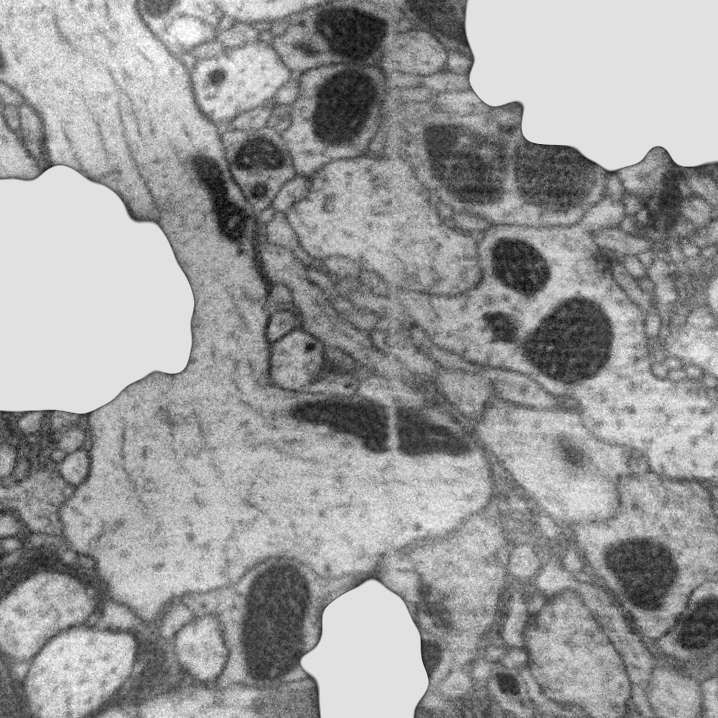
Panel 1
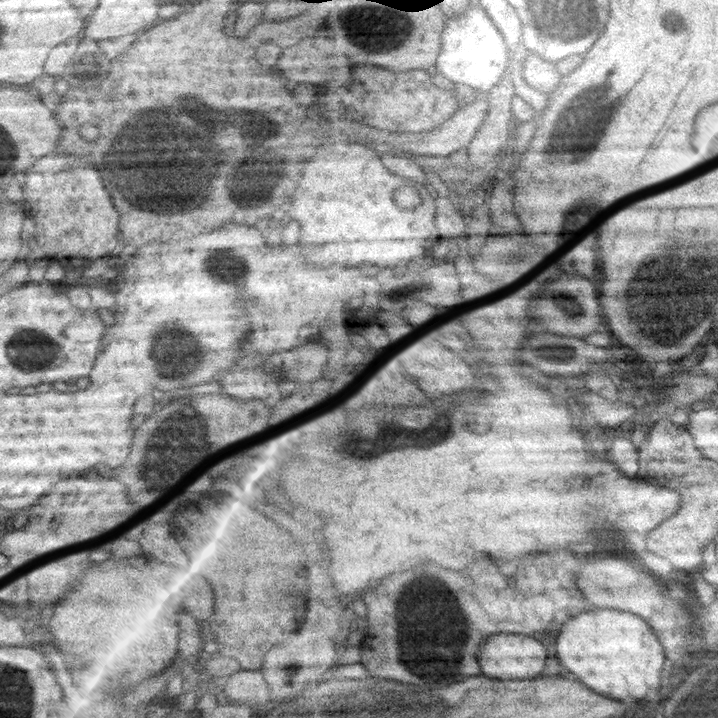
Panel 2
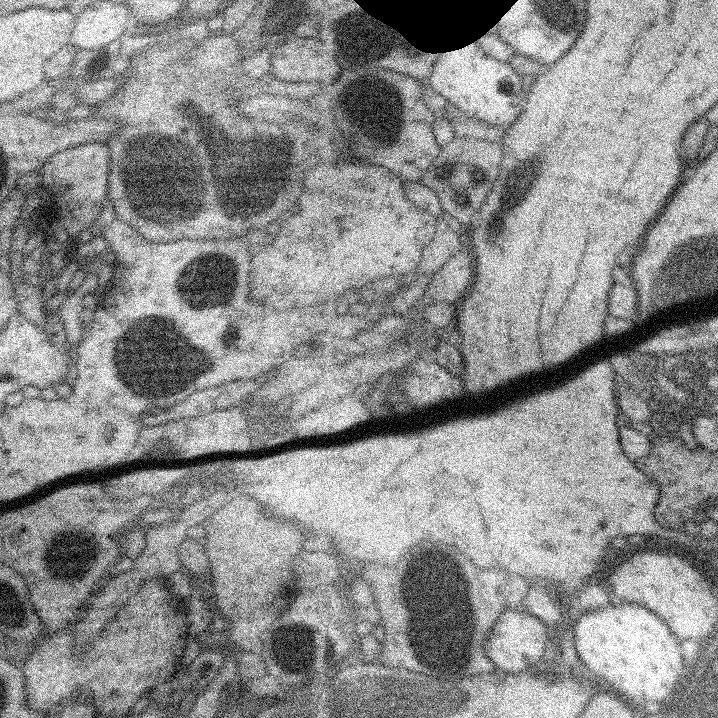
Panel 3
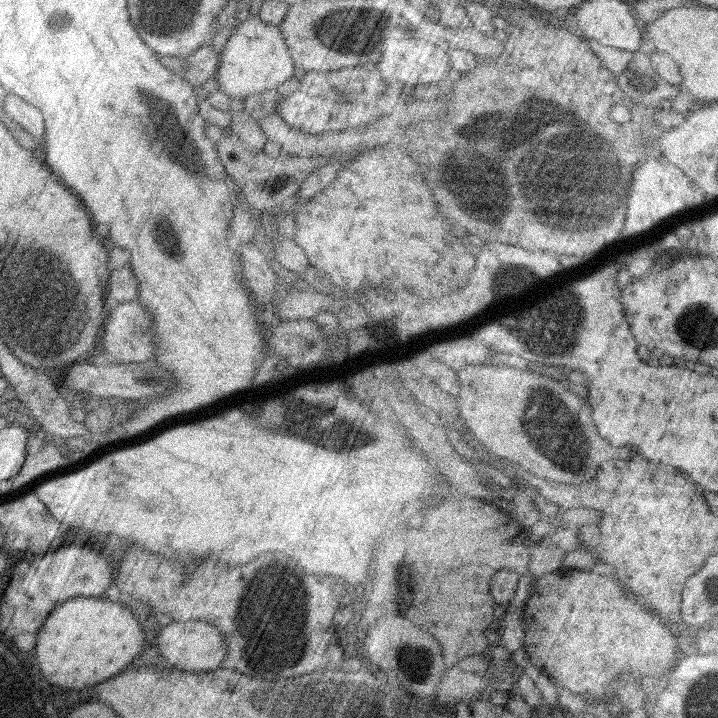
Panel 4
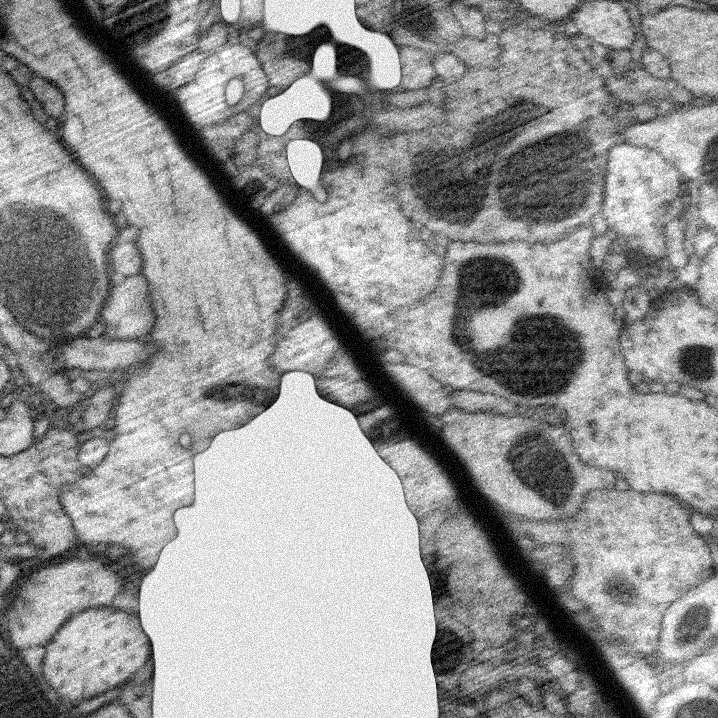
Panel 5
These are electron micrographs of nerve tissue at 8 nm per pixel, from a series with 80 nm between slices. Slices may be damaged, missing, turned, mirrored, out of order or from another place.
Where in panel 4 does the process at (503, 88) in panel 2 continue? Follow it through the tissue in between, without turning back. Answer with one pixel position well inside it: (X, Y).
(247, 129)

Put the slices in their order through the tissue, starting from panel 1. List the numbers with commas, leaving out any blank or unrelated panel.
1, 3, 5, 4, 2

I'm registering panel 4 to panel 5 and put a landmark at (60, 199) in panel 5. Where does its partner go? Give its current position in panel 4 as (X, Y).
(48, 221)

